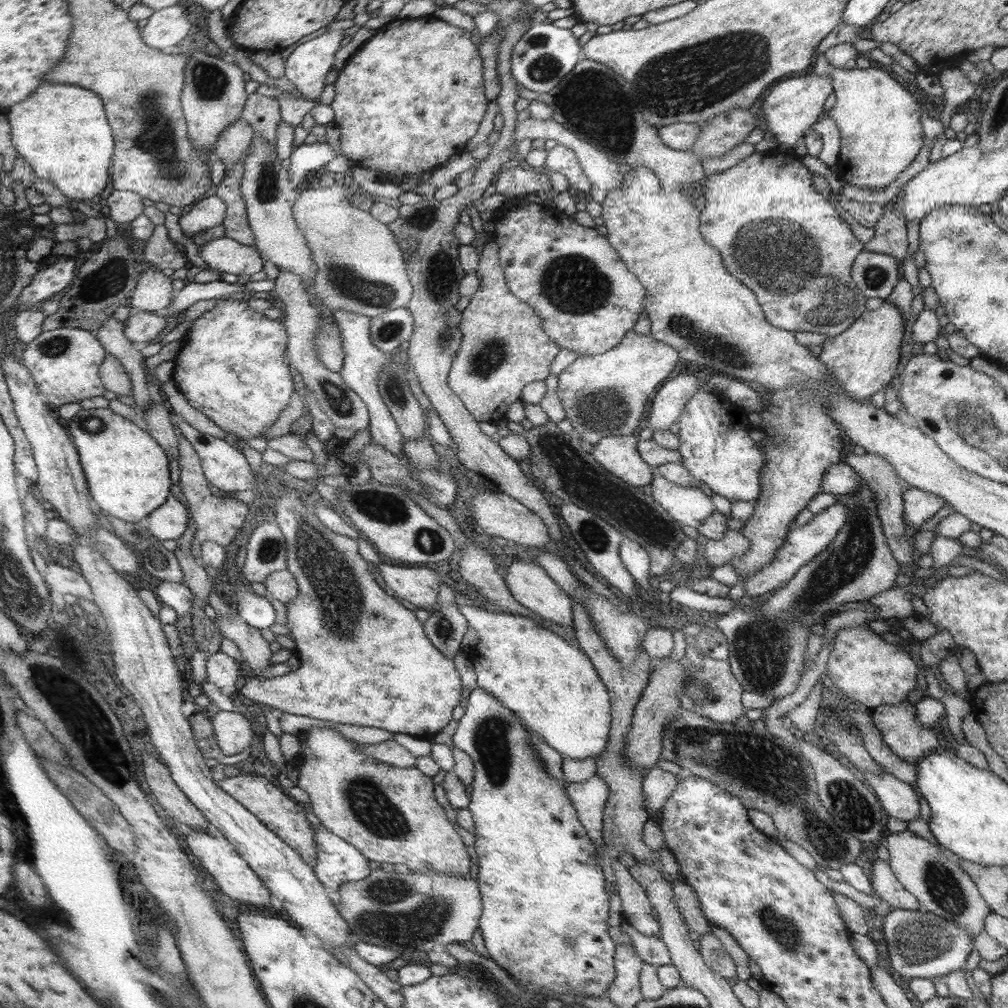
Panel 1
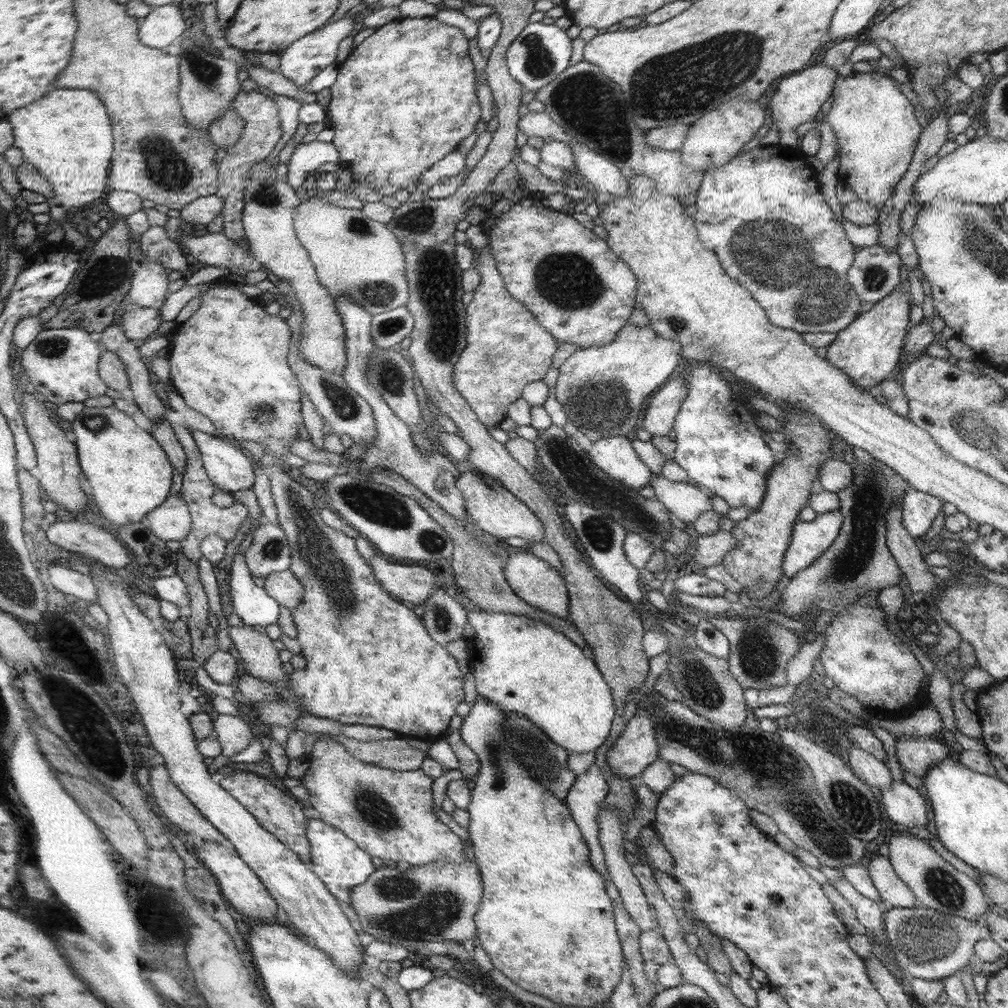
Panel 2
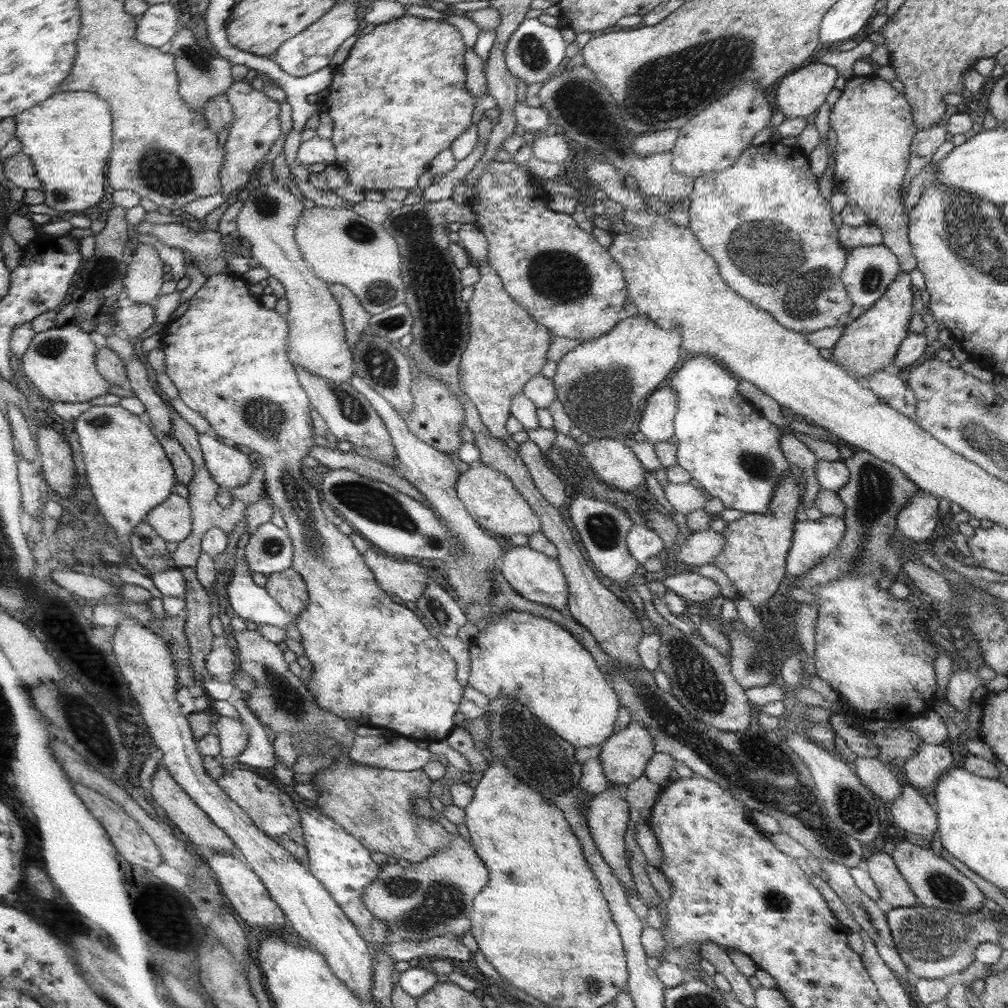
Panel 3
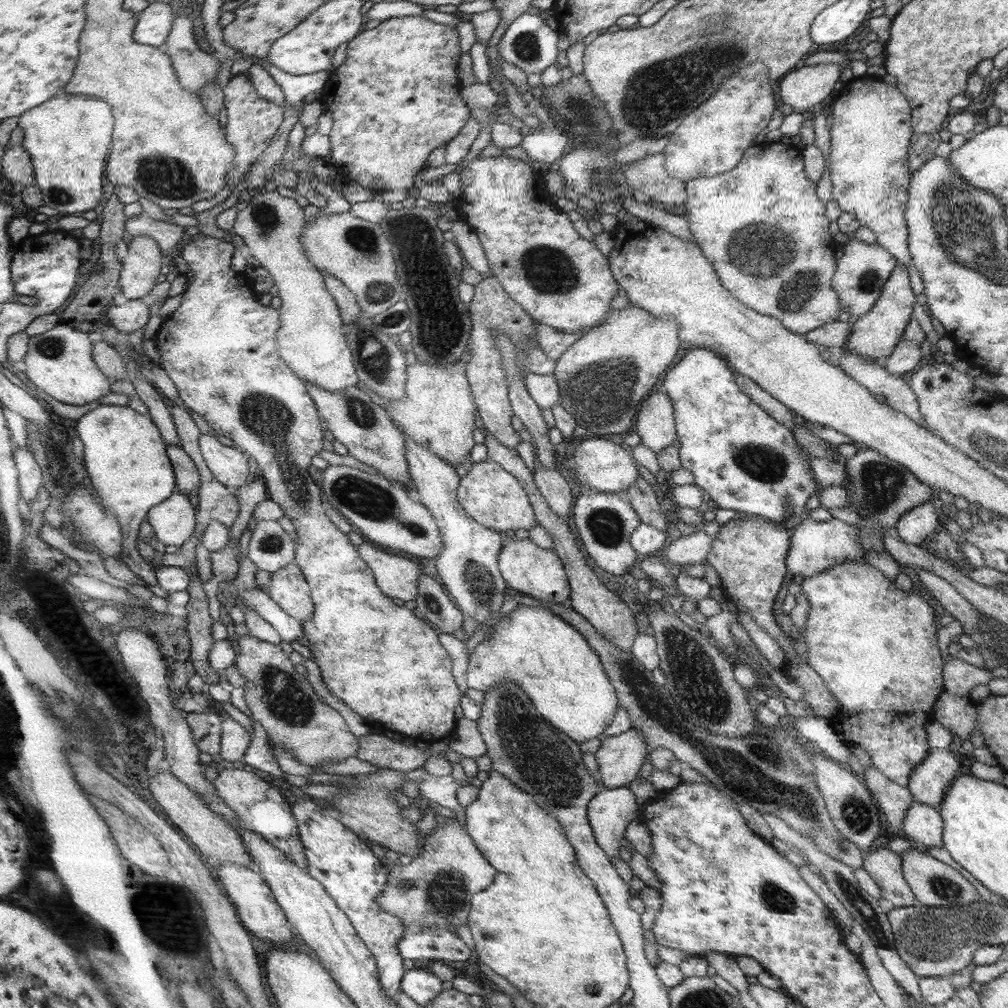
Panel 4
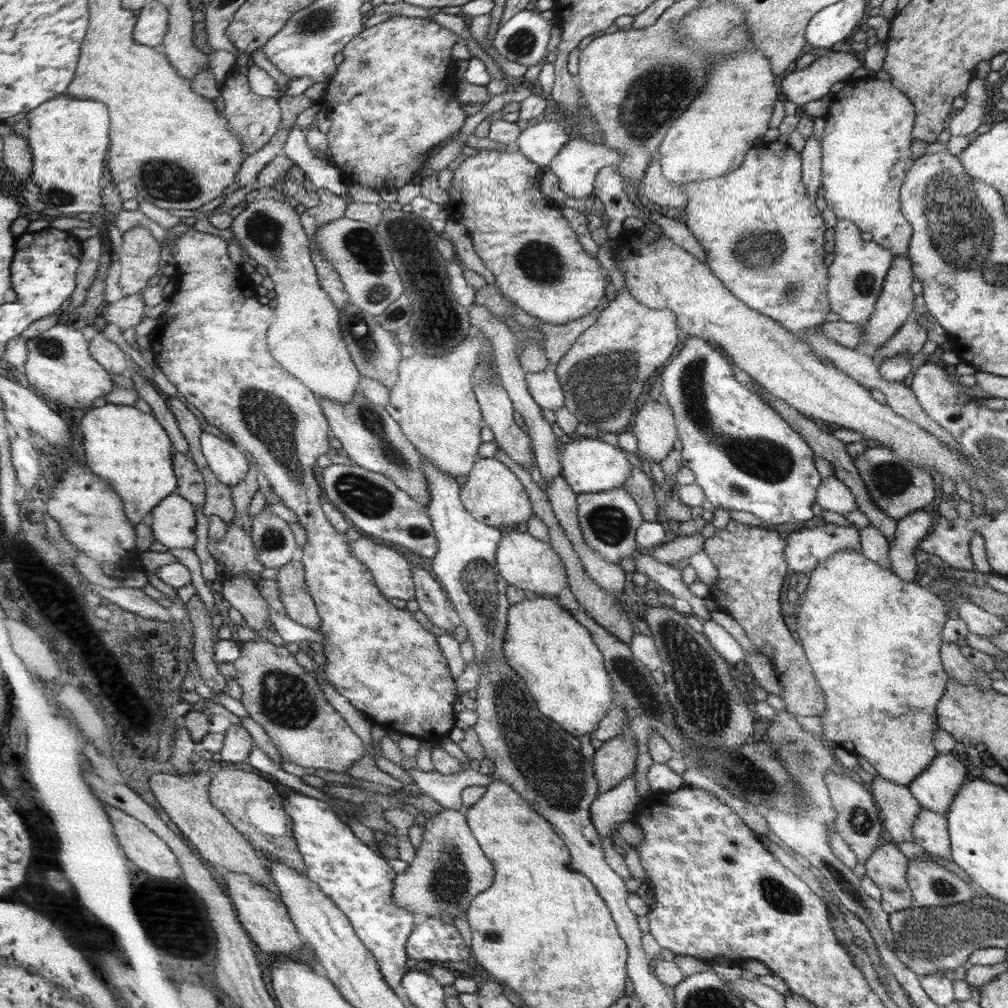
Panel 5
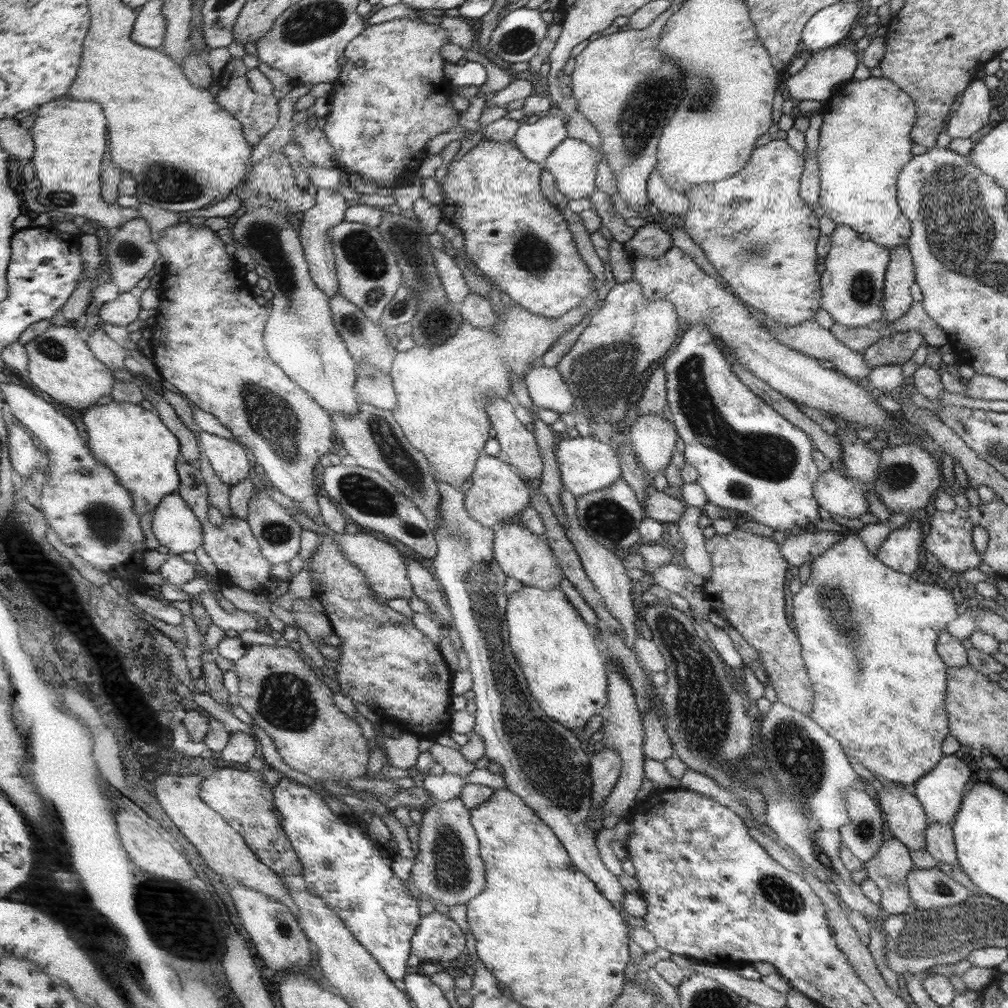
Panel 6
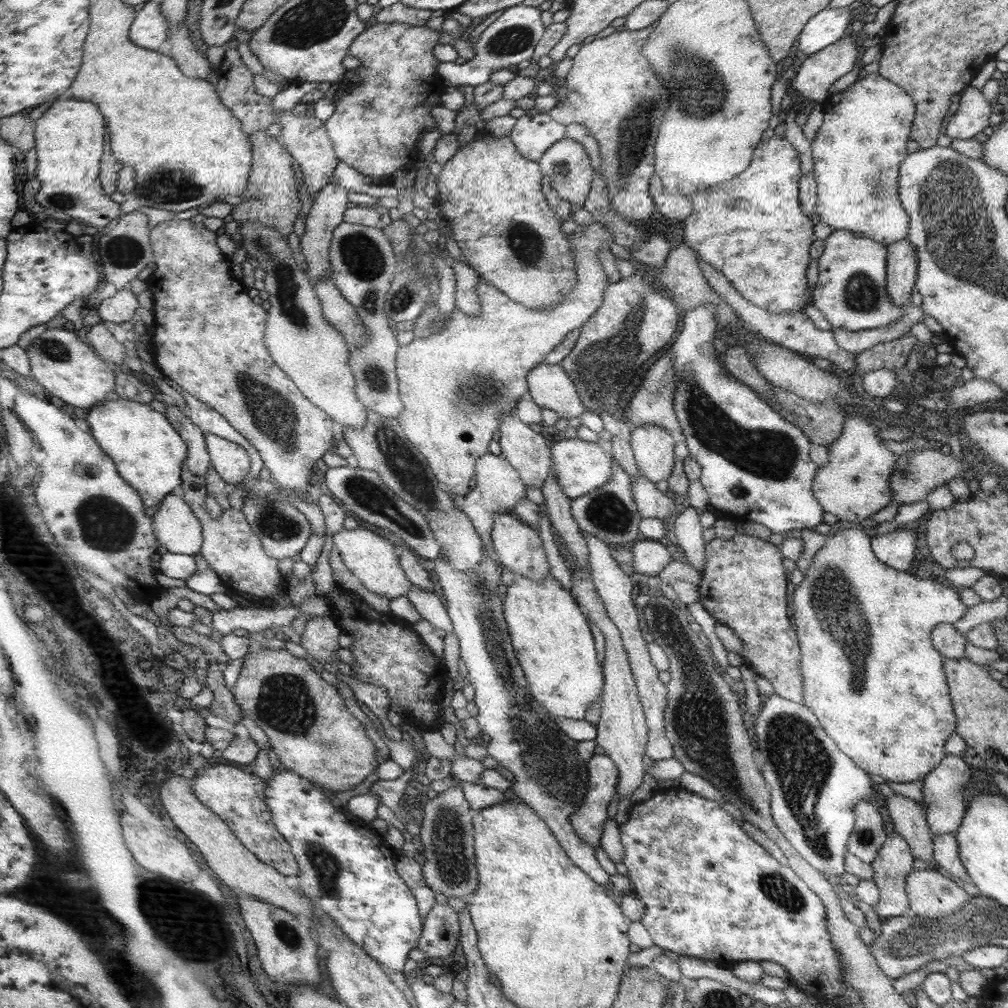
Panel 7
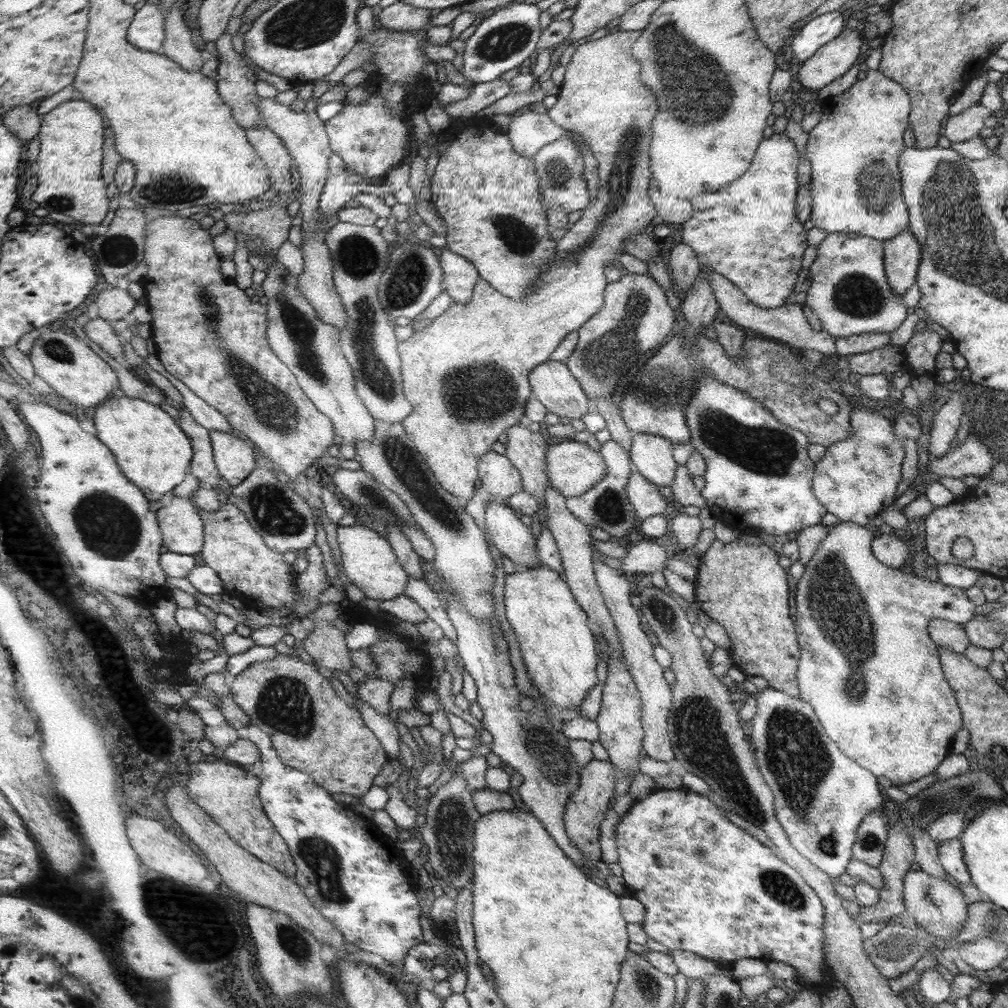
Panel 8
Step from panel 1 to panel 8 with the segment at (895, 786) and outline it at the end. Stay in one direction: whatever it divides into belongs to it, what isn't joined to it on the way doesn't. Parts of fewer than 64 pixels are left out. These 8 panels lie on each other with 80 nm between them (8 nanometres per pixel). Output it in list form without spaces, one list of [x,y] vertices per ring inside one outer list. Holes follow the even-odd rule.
[[[956,838],[937,844],[937,856],[943,870],[953,883],[971,884],[966,863],[963,862],[961,843]]]

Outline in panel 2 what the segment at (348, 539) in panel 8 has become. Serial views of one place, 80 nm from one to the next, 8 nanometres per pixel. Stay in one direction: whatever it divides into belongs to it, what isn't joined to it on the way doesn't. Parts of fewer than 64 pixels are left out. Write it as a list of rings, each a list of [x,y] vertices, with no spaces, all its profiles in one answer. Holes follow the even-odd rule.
[[[373,556],[370,565],[378,581],[399,600],[425,605],[438,589],[435,574],[427,568],[406,562],[392,562]]]

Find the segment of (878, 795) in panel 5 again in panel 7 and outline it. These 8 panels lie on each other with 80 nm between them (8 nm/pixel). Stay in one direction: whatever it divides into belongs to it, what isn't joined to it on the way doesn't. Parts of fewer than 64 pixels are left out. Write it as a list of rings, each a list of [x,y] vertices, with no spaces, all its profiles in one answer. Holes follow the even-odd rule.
[[[892,795],[885,798],[882,804],[887,808],[893,823],[893,832],[905,839],[913,857],[933,862],[932,834],[919,803],[900,795]]]

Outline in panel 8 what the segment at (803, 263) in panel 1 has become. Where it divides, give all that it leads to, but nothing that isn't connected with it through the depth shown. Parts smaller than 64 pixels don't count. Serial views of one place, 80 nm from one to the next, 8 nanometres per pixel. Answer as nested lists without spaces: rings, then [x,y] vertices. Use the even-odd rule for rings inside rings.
[[[783,132],[770,133],[759,142],[758,152],[741,177],[707,194],[709,214],[703,214],[705,217],[700,218],[699,210],[693,209],[692,215],[679,224],[682,227],[681,243],[694,250],[701,266],[709,267],[729,280],[747,301],[761,309],[775,309],[785,305],[801,268],[801,254],[807,248],[808,231],[796,217],[798,156],[794,144]]]

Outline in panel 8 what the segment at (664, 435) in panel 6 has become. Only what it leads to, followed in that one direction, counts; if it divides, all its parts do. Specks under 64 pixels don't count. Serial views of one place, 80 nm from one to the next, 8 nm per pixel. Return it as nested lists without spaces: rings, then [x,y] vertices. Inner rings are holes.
[[[633,433],[630,452],[633,468],[656,487],[670,486],[677,465],[671,457],[672,445],[654,434]]]

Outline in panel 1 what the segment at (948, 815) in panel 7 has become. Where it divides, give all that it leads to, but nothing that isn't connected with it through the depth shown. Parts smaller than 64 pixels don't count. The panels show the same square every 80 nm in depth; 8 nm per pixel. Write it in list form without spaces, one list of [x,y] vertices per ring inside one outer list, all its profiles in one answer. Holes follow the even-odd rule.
[[[899,701],[897,705],[886,704],[871,710],[872,722],[880,734],[881,741],[887,745],[889,751],[900,758],[905,764],[915,766],[919,758],[933,754],[939,750],[935,734],[931,726],[925,726],[916,717],[914,706],[909,701]]]

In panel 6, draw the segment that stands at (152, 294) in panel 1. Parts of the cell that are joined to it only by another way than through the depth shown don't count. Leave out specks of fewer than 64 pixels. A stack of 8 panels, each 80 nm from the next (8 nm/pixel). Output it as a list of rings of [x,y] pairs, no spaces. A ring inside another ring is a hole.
[[[141,216],[119,228],[110,239],[106,250],[105,261],[111,270],[112,282],[118,287],[120,293],[136,292],[135,287],[143,278],[154,276],[155,264],[162,256],[157,240],[153,240],[149,222]]]

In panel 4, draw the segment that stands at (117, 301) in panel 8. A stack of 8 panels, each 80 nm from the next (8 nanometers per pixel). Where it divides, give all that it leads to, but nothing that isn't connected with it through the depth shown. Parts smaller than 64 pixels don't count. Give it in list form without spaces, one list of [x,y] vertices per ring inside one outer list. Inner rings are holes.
[[[141,299],[108,308],[111,324],[124,336],[145,328],[151,320],[152,310]]]

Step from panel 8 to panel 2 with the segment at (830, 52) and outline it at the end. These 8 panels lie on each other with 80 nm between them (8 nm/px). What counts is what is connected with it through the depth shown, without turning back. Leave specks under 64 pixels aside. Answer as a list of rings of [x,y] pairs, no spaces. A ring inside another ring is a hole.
[[[824,64],[812,66],[807,70],[801,70],[787,78],[780,79],[773,95],[767,104],[768,116],[772,126],[777,130],[778,143],[785,147],[793,147],[797,144],[794,130],[799,124],[805,124],[813,120],[821,108],[821,104],[832,96],[834,82],[838,78],[838,72]]]

